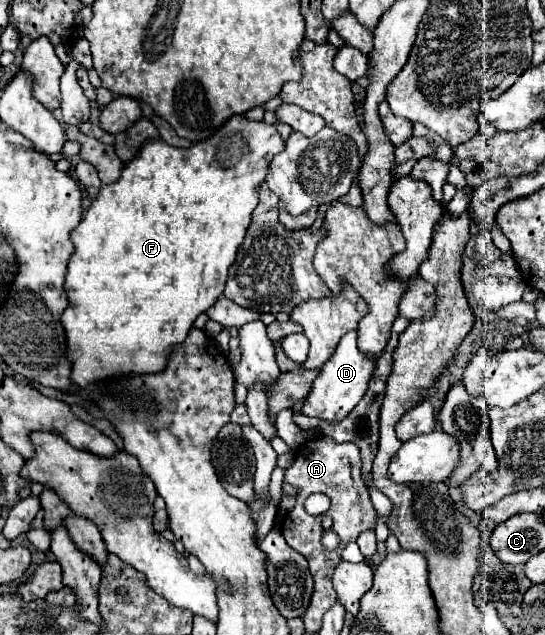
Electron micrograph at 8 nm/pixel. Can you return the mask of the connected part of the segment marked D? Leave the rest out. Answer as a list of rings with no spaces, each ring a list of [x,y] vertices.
[[[348,332],[334,356],[324,364],[324,368],[320,370],[318,378],[314,380],[314,386],[302,406],[302,414],[306,416],[314,416],[314,418],[322,418],[326,422],[340,422],[344,420],[352,408],[362,400],[366,388],[368,388],[368,380],[372,376],[372,370],[374,370],[374,360],[366,358],[360,350],[358,350],[358,344],[356,344],[356,332]]]

